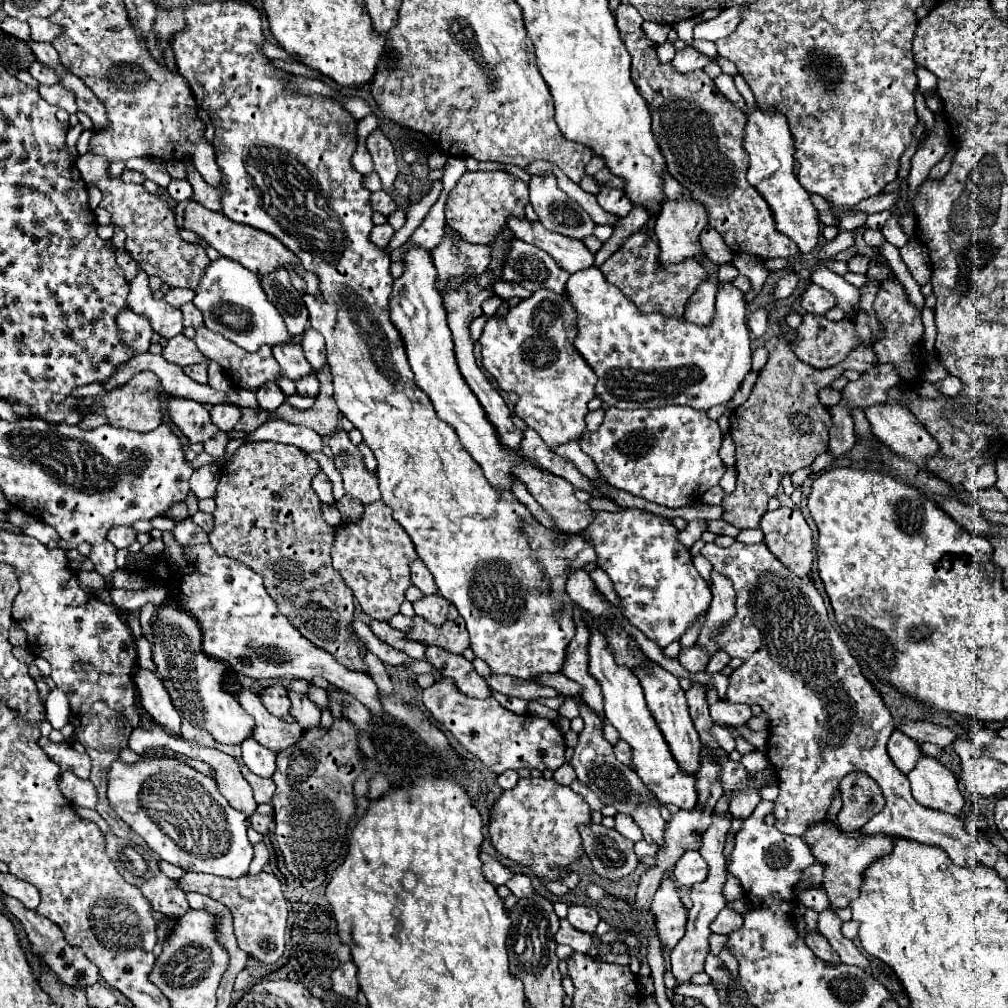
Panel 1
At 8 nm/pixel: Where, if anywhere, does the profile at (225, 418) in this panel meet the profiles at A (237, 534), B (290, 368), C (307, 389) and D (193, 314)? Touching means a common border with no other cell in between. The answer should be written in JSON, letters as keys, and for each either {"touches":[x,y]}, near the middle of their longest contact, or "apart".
{"A":"apart","B":"apart","C":"apart","D":"apart"}

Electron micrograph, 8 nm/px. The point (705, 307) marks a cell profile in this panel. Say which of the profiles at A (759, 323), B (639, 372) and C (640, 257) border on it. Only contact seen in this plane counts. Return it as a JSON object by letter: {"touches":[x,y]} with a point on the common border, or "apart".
{"A":"apart","B":{"touches":[713,313]},"C":{"touches":[691,295]}}

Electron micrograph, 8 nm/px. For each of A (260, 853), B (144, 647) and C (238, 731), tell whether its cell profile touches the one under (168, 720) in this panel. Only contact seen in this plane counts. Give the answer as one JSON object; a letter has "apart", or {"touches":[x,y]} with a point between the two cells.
{"A":"apart","B":{"touches":[146,669]},"C":{"touches":[171,701]}}

